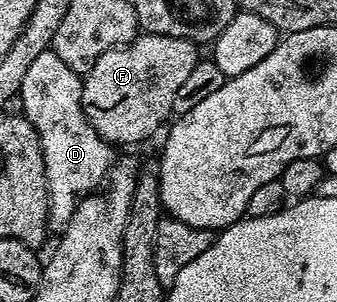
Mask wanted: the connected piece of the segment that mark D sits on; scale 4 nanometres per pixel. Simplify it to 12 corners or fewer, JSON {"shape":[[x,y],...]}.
{"shape":[[50,49],[22,79],[48,225],[107,180],[113,144],[86,121],[82,79]]}

